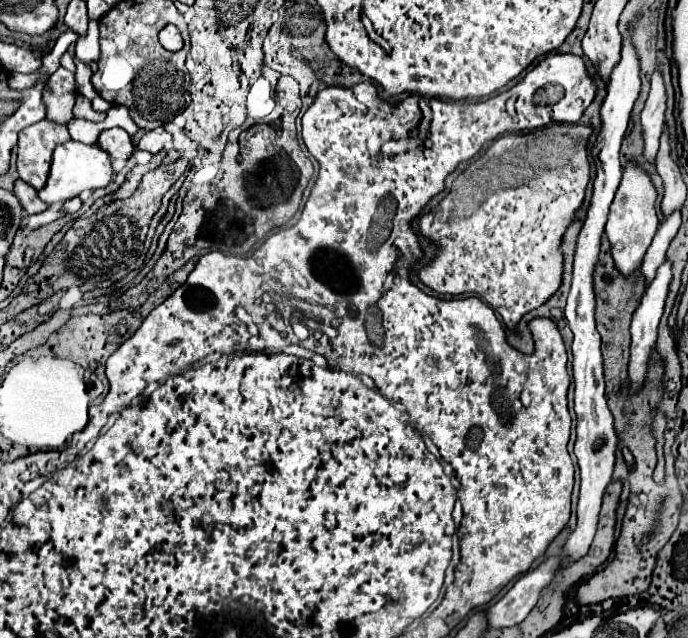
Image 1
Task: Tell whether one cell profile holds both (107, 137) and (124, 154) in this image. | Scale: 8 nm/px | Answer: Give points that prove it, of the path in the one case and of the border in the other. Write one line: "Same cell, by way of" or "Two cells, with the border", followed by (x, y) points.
Same cell, by way of (123, 154)

